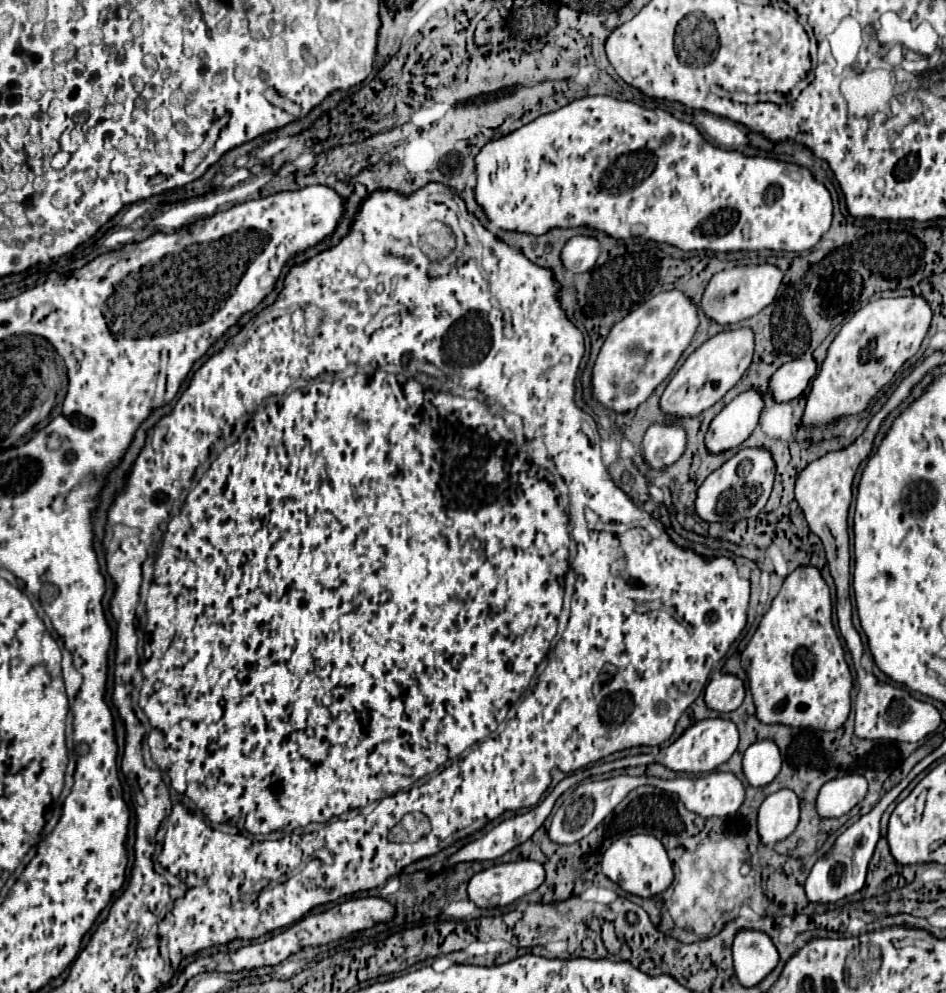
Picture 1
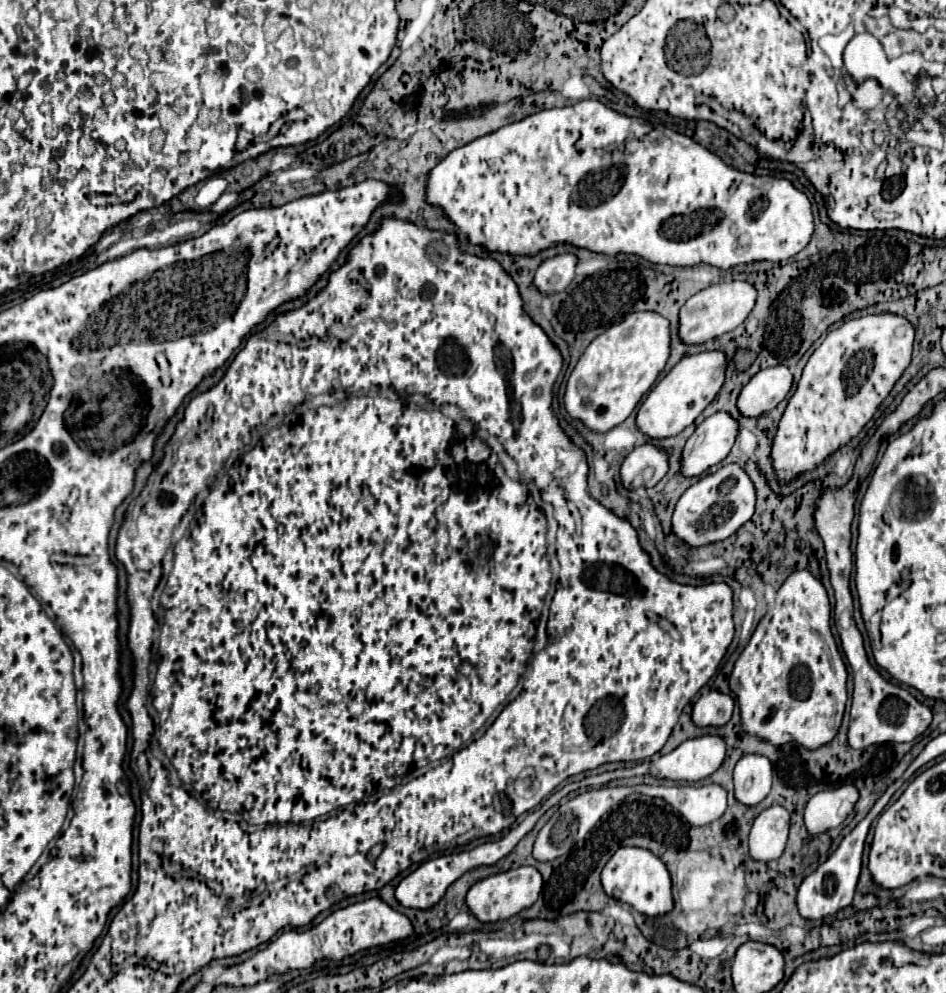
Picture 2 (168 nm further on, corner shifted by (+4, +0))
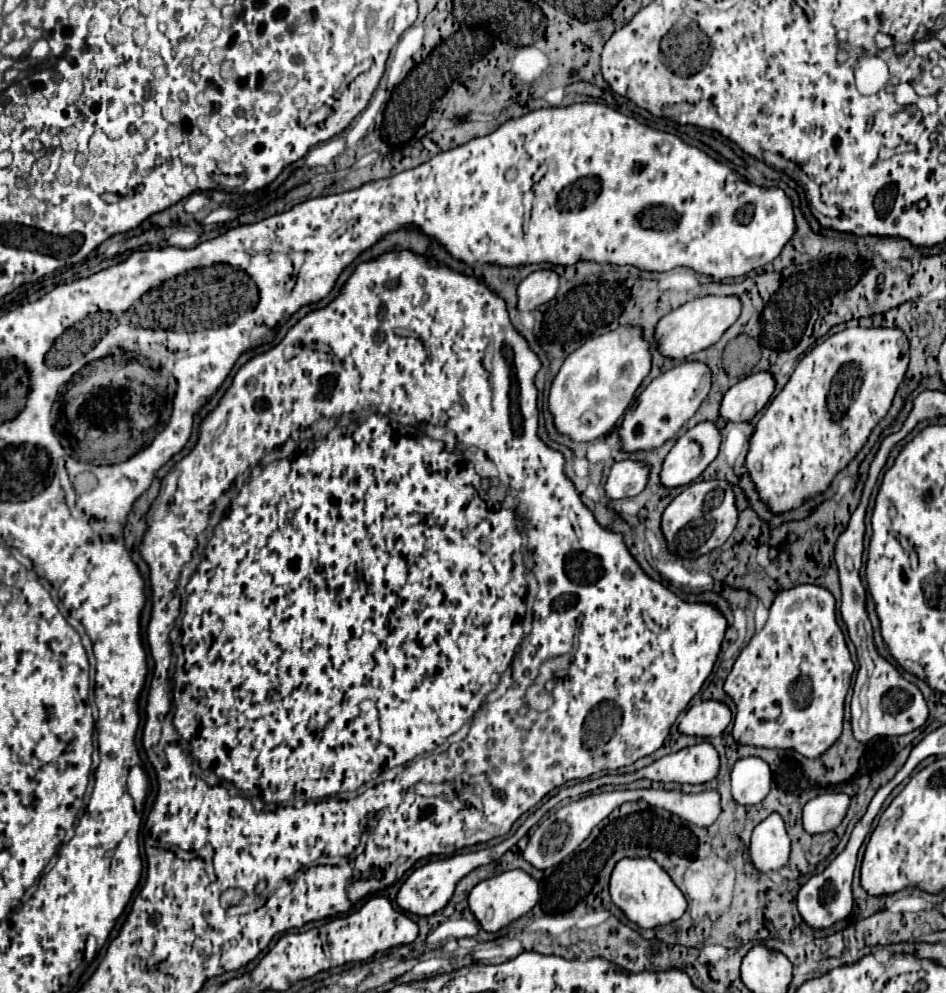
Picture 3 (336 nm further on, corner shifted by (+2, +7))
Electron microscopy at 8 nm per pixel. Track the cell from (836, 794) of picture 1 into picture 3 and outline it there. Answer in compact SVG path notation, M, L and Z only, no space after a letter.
M825 792L809 800L803 808L803 828L809 834L835 830L847 814L851 798L843 792Z

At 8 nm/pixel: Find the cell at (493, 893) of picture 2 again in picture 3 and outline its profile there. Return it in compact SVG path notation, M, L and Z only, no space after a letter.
M509 870L499 876L493 876L489 880L479 882L468 896L468 905L475 914L477 922L485 932L499 932L501 928L509 926L517 918L525 916L533 910L533 906L539 902L539 886L537 882L525 874L523 870Z

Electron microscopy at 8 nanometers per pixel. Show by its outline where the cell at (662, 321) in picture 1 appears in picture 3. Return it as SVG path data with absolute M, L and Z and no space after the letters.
M621 326L599 338L587 340L571 352L549 390L549 412L555 430L573 442L591 442L615 428L635 390L651 370L649 344L637 326Z

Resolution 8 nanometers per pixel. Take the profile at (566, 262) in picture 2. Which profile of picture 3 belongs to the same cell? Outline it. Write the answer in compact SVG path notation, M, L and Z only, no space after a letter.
M537 270L517 286L517 310L531 312L547 304L559 286L559 276L553 270Z

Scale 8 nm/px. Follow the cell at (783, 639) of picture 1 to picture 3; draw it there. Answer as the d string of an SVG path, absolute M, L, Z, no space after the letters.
M801 584L783 590L773 600L767 624L755 632L729 672L723 690L737 704L733 720L733 740L737 744L795 750L805 758L819 758L841 736L843 704L851 686L855 666L837 624L835 598L829 590L813 584Z

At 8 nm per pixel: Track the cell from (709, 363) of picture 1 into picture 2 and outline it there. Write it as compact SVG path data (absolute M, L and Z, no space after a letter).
M721 349L701 351L695 355L683 357L647 395L639 413L637 413L637 427L651 439L673 437L689 427L703 409L715 399L725 383L727 371L727 355Z

